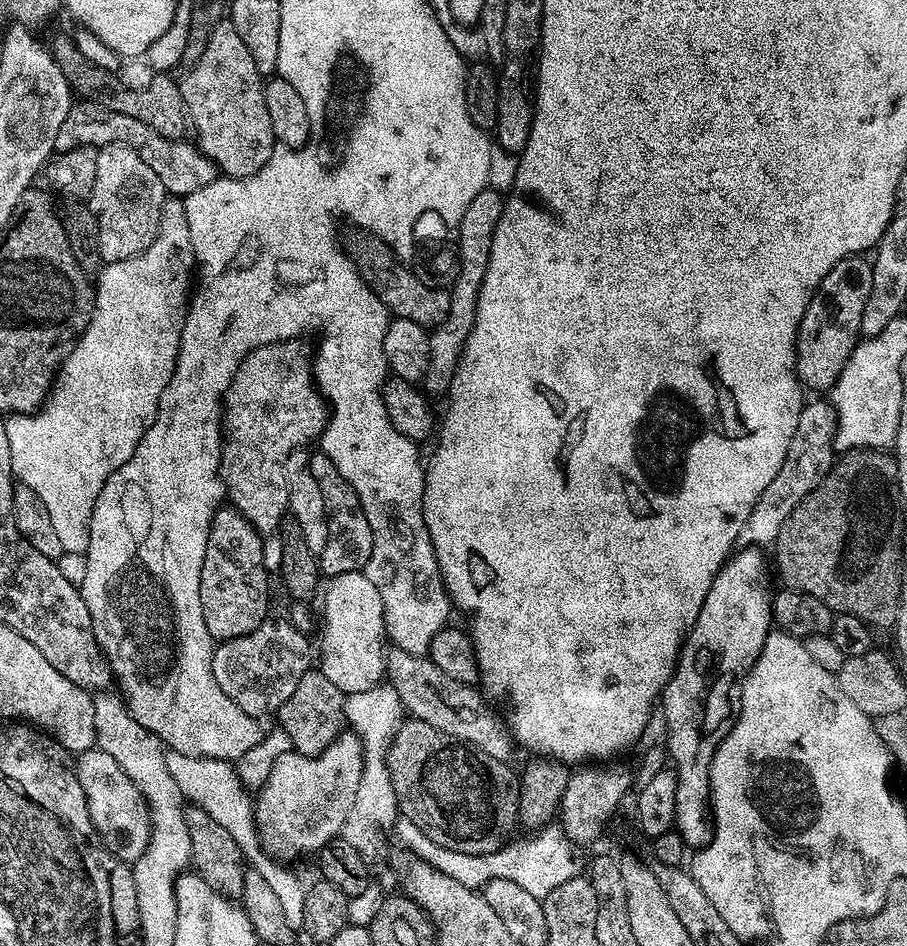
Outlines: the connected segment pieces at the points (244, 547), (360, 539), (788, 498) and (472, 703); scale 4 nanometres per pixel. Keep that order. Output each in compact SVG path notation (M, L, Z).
M231 506L216 509L210 522L206 538L206 558L202 558L200 597L202 618L206 618L206 630L210 630L213 641L233 640L242 634L258 630L258 626L269 619L268 612L268 568L264 565L264 540L252 520L247 520L240 511Z
M313 451L308 461L310 462L310 474L318 478L318 487L322 490L322 502L326 506L326 518L328 519L326 546L318 554L320 571L328 578L338 574L361 571L370 562L370 550L374 550L374 534L370 530L370 522L366 522L362 502L354 486L350 486L350 482L342 478L338 466L330 462L325 452Z
M824 398L805 403L802 414L798 418L798 430L794 430L794 438L790 442L790 450L786 454L786 462L782 462L782 470L774 474L770 486L762 490L758 502L754 502L754 510L750 510L750 518L740 531L739 543L744 546L775 545L778 534L790 518L794 506L806 498L810 490L814 490L826 478L826 474L834 463L834 441L836 439L836 411Z
M395 646L387 649L384 670L387 683L397 691L403 711L411 719L426 722L426 726L434 726L434 730L442 730L442 734L450 734L450 738L471 744L478 751L499 760L508 762L513 759L514 741L505 721L501 717L499 720L488 709L489 701L483 695L480 697L475 687L461 684L459 680L442 674L431 658L406 654L406 650Z

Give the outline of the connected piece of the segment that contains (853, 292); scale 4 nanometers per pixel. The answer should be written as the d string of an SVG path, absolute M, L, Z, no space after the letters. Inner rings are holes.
M863 255L847 256L826 278L814 294L796 332L796 374L805 389L827 393L838 382L850 354L861 339L862 310L870 298L872 266Z

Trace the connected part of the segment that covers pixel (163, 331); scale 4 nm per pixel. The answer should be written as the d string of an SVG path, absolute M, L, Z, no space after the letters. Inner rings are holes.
M165 199L158 234L142 254L122 262L104 264L94 280L92 317L88 328L64 360L43 403L34 412L12 414L3 421L10 438L12 475L23 487L34 490L50 513L50 523L65 552L87 553L90 546L90 518L102 486L134 454L138 442L150 430L160 413L160 399L174 374L184 319L188 317L190 289L197 267L190 242L183 199Z

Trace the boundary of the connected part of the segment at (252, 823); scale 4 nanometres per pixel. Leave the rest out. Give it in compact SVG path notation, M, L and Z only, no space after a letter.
M169 749L165 753L166 766L174 782L178 782L178 790L182 790L185 801L189 805L206 810L214 822L220 823L225 830L230 830L230 838L238 842L245 861L266 878L266 882L274 889L278 903L282 905L282 914L286 914L286 922L293 930L303 929L304 926L304 894L305 881L300 881L292 872L283 868L283 863L275 864L264 853L265 845L256 827L256 809L249 789L244 787L235 767L226 760L208 759L205 756L182 754L180 751Z

